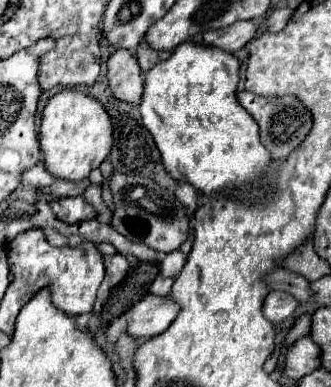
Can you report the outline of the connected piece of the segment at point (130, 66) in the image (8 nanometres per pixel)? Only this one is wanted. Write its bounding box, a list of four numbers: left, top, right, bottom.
[108,50,144,104]

